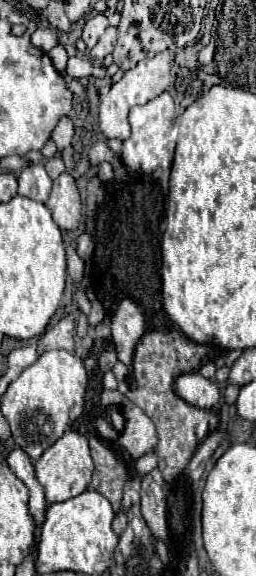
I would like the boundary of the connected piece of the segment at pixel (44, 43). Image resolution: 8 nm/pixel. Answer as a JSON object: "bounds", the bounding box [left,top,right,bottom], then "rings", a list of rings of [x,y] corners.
{"bounds":[30,27,58,53],"rings":[[[38,27],[32,37],[30,37],[30,43],[38,49],[42,49],[44,53],[48,53],[54,45],[58,45],[58,31],[56,29],[50,29],[50,27]]]}

